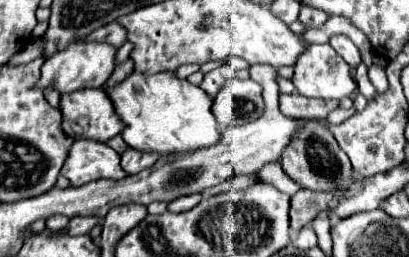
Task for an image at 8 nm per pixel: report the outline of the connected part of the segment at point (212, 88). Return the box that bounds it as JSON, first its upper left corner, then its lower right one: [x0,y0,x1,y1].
[200,64,234,98]

